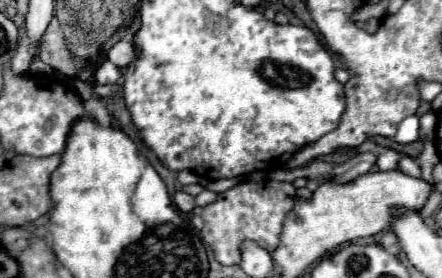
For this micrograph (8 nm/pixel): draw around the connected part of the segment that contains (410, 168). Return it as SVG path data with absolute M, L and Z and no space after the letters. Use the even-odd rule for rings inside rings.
M401 155L401 159L399 159L399 169L401 169L403 173L407 173L407 175L421 177L419 165L417 165L417 163L415 163L415 159L413 159L413 157L409 157L409 155Z

